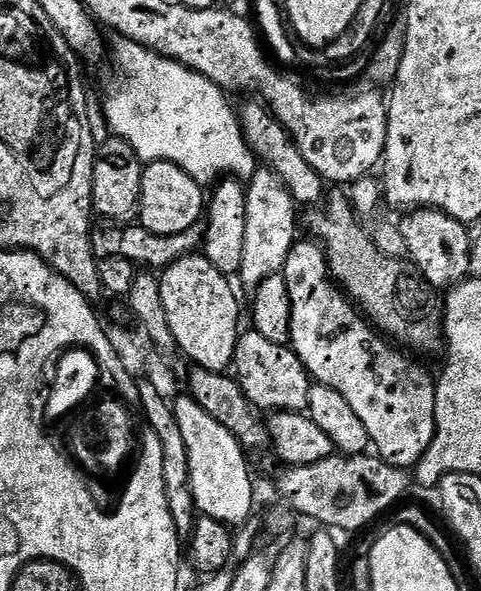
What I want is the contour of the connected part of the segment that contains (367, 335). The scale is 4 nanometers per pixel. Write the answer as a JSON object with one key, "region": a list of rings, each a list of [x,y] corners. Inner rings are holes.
{"region":[[[308,239],[309,241],[298,240],[293,246],[293,249],[286,257],[284,265],[283,276],[287,287],[289,288],[289,298],[291,299],[291,331],[289,332],[291,338],[292,352],[297,354],[298,362],[305,365],[304,372],[314,377],[313,381],[323,384],[328,388],[333,388],[343,395],[347,403],[350,404],[351,410],[355,415],[362,420],[363,427],[366,428],[367,435],[371,442],[372,448],[376,450],[382,461],[388,461],[389,464],[397,466],[398,469],[406,471],[412,470],[414,467],[420,465],[422,457],[425,456],[426,451],[431,447],[433,437],[437,434],[437,420],[435,419],[435,403],[437,402],[437,381],[432,377],[417,360],[414,359],[408,352],[402,351],[396,344],[390,343],[362,314],[359,312],[358,306],[339,288],[336,281],[333,280],[329,271],[329,262],[325,258],[324,248],[316,240]]]}

